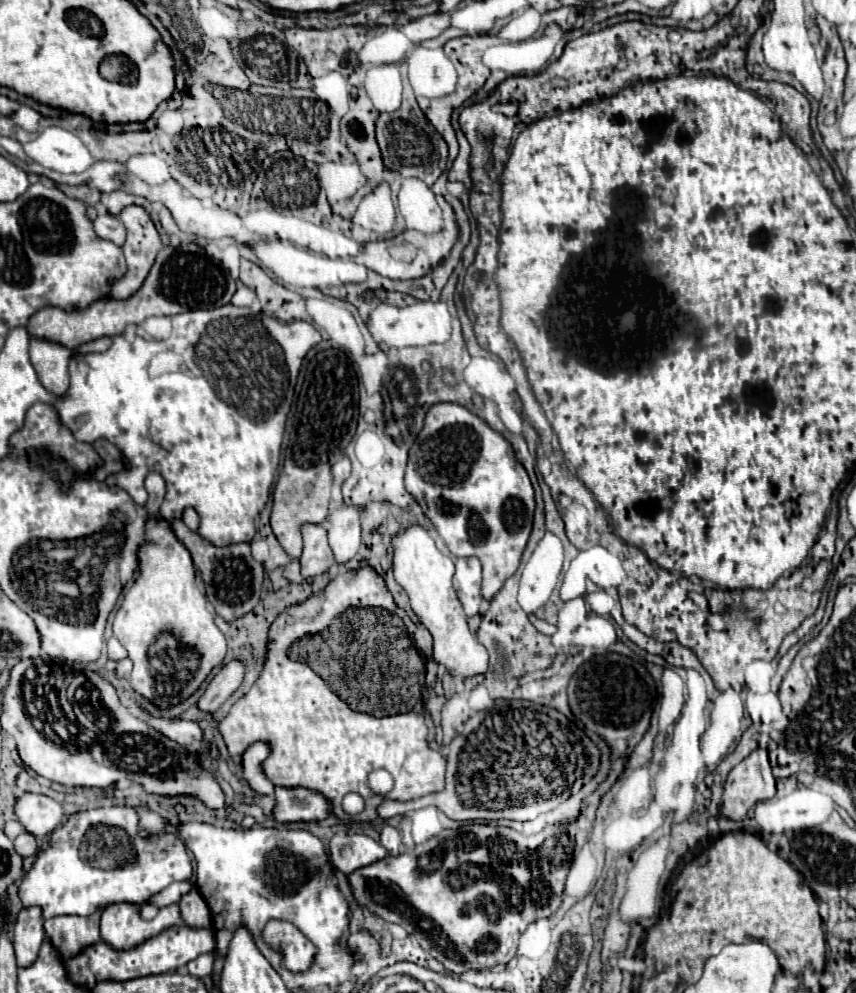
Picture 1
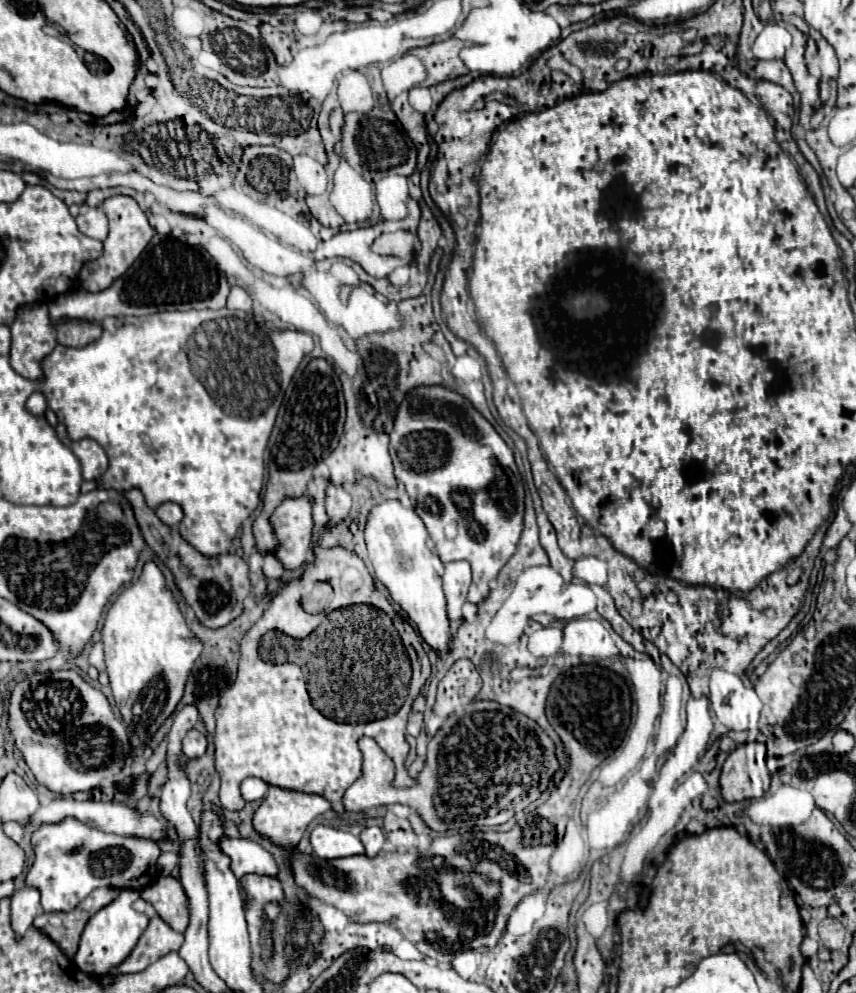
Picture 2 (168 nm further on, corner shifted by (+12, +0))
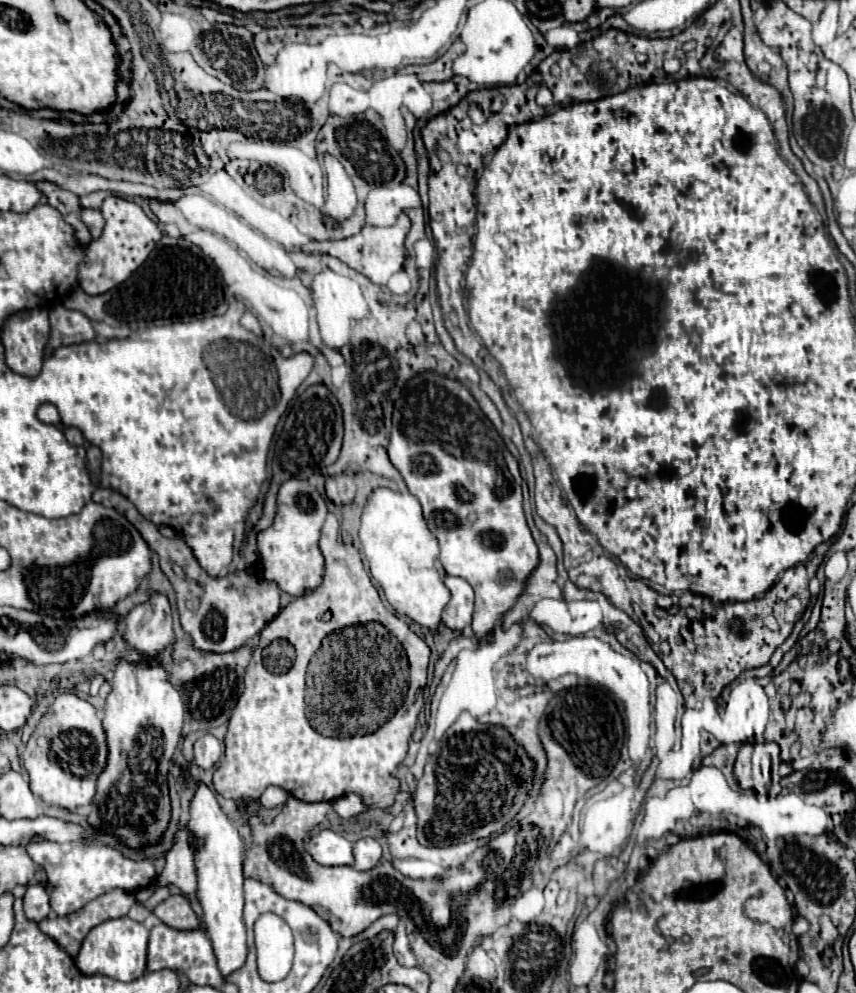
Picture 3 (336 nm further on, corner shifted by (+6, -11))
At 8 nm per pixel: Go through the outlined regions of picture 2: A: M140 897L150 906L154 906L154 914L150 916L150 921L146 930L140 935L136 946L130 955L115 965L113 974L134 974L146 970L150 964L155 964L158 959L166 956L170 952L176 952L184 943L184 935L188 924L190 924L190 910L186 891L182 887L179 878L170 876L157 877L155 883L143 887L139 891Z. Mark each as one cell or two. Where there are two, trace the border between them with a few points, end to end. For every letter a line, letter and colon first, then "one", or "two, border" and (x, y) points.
A: two, border (154, 914), (159, 915), (172, 928), (182, 933)

